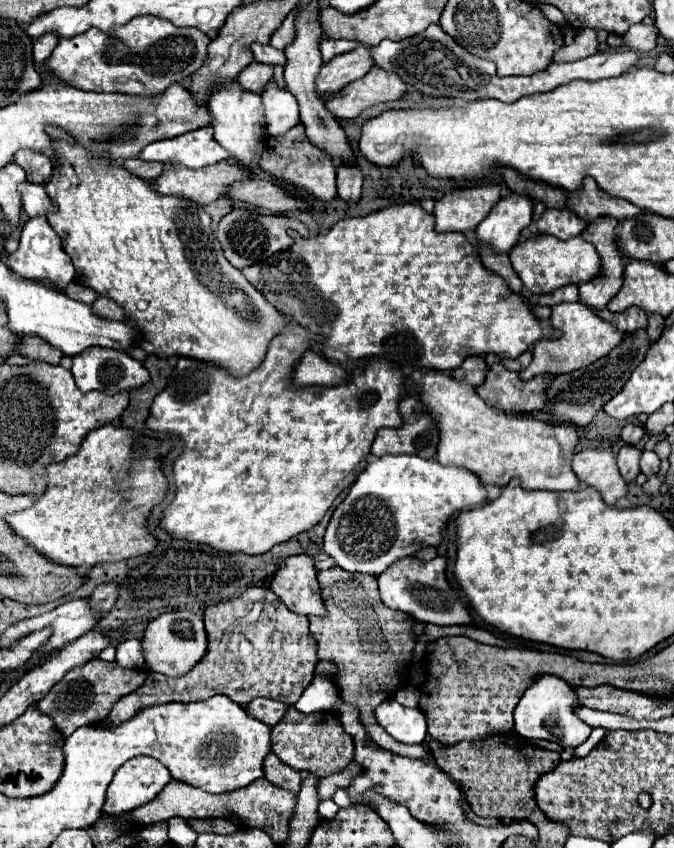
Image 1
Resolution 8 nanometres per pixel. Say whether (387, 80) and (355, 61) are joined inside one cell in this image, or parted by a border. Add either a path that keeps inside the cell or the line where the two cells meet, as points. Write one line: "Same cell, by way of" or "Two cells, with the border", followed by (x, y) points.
Two cells, with the border (324, 100), (342, 91), (351, 81), (364, 77), (371, 70), (371, 67), (374, 66)

